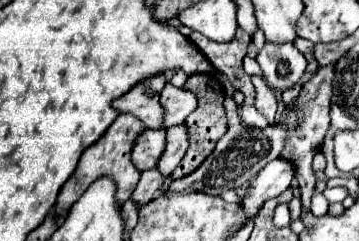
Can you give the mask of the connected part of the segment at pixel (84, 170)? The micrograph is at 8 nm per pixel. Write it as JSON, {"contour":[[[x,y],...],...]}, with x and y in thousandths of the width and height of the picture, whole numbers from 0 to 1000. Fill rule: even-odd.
{"contour":[[[331,473],[331,490],[298,531],[298,548],[259,598],[248,606],[231,639],[226,639],[226,672],[214,680],[214,705],[198,722],[192,755],[181,755],[181,772],[164,797],[159,846],[153,846],[153,888],[164,905],[164,921],[175,913],[175,896],[187,888],[187,871],[203,855],[203,838],[231,805],[231,788],[270,747],[276,730],[315,730],[326,755],[326,830],[343,846],[365,797],[376,788],[382,755],[387,755],[387,705],[370,689],[365,664],[365,622],[370,622],[370,581],[387,573],[387,556],[404,548],[404,515],[387,490],[370,490],[365,473]]]}

